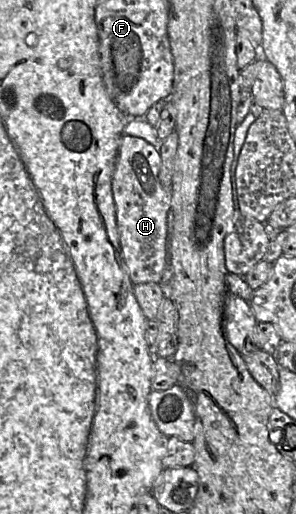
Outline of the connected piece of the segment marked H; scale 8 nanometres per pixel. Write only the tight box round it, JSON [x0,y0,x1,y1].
[112,134,171,285]

